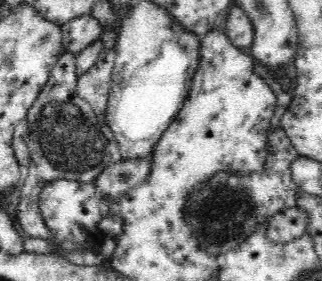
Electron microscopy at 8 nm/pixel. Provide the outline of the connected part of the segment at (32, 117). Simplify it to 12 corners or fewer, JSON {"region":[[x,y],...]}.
{"region":[[64,52],[25,120],[30,164],[17,219],[48,240],[39,194],[95,183],[113,162]]}

